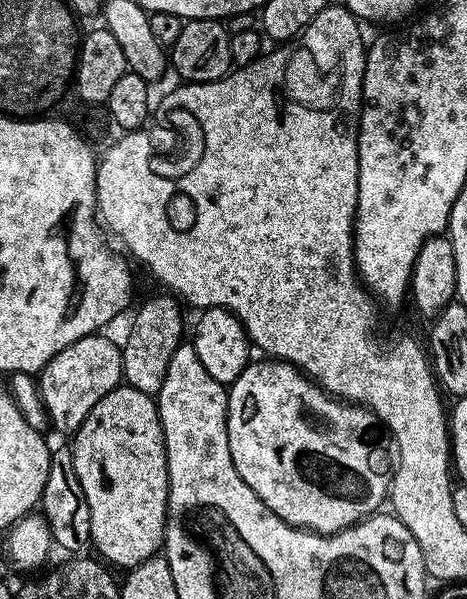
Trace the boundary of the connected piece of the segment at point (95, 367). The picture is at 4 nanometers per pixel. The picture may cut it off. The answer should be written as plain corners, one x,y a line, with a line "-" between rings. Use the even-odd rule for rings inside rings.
93,335
78,339
70,347
58,351
54,359
38,374
38,384
42,403
48,412
53,430
60,433
75,434
80,425
90,415
94,403
121,384
124,375
124,358
119,344
116,345
104,335

